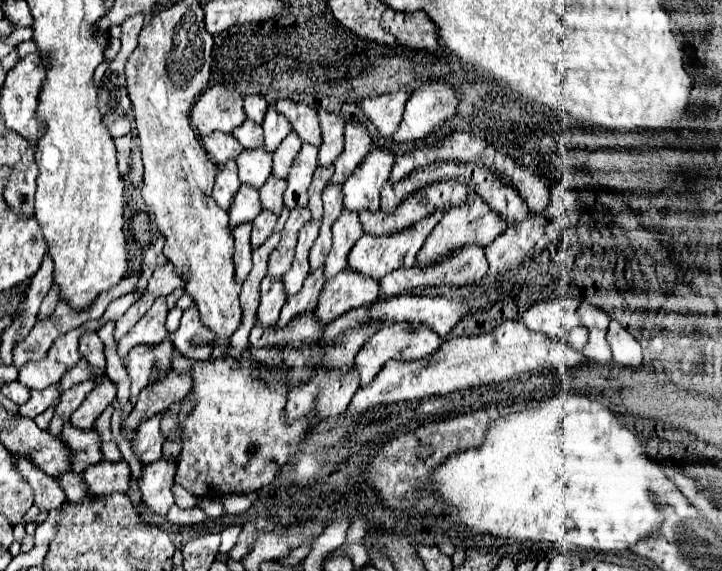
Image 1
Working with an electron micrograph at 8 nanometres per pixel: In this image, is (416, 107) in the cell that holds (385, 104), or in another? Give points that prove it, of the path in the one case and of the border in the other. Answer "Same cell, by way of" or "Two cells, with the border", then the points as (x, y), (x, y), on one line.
Two cells, with the border (389, 138), (389, 136), (392, 136), (393, 130), (397, 129), (397, 124), (400, 124), (405, 104), (408, 102), (411, 92)

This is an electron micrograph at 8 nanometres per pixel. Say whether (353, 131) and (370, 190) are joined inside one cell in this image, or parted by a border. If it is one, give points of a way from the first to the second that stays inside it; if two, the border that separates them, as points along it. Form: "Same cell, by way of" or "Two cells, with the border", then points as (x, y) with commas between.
Two cells, with the border (341, 185), (348, 180), (350, 175), (354, 174), (354, 171), (364, 162), (364, 159), (367, 159), (373, 146)

